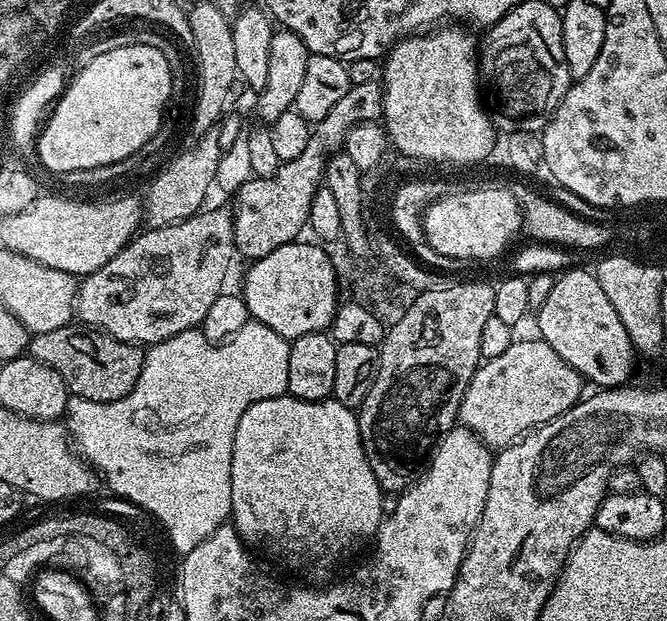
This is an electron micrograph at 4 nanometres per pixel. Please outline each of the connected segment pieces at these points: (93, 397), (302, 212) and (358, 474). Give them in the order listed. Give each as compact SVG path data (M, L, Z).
M69 326L35 333L29 339L26 352L52 370L58 370L71 395L86 398L90 402L114 402L118 398L126 398L126 394L134 390L134 382L138 382L138 374L142 374L145 349L99 330Z
M376 82L354 84L330 109L326 118L315 121L310 142L306 142L306 150L302 150L298 158L283 161L273 176L249 178L236 196L236 208L232 212L235 251L239 255L241 252L245 261L251 262L266 258L266 254L270 254L270 250L278 250L278 246L293 243L299 237L296 235L308 224L310 206L325 179L330 154L343 149L346 134L354 125L367 120L379 121L383 115L384 93L381 85Z
M290 395L279 396L278 398L266 398L265 400L259 400L250 405L248 409L242 414L242 418L238 418L238 430L234 434L234 450L232 451L232 461L230 462L230 490L232 491L232 515L230 522L236 529L236 533L244 539L245 544L249 546L255 546L257 544L260 548L277 548L280 552L293 552L296 556L304 556L308 552L308 548L312 548L312 564L316 568L328 568L336 559L339 558L343 552L351 550L355 544L364 544L373 539L376 533L380 531L380 522L386 515L386 504L384 508L384 499L386 499L385 493L380 487L378 478L374 478L374 470L370 470L370 462L366 462L366 450L362 446L362 438L360 437L360 427L356 421L357 413L353 409L347 408L342 402L338 402L334 398L326 400L299 400Z

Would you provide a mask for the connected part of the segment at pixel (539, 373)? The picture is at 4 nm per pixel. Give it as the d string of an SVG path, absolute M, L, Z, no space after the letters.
M516 338L500 357L483 361L476 369L474 378L470 378L470 386L462 398L459 423L469 428L489 448L499 450L516 443L521 436L531 432L532 429L541 428L546 422L566 414L566 410L580 403L585 392L584 377L578 374L578 370L562 362L562 358L558 358L554 346L539 338L533 340Z

